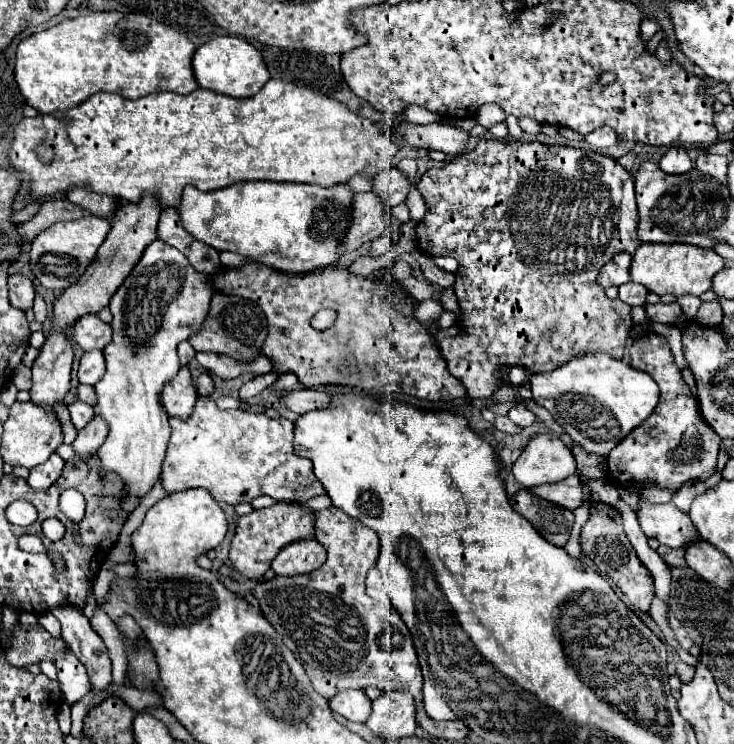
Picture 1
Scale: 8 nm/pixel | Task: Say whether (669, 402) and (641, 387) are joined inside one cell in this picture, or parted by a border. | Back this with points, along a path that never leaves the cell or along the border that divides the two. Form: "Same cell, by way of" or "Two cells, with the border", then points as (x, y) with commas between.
Two cells, with the border (635, 429), (652, 415), (656, 405), (659, 403), (660, 392), (658, 384), (655, 384), (654, 379), (648, 373), (634, 369), (634, 366), (630, 365)

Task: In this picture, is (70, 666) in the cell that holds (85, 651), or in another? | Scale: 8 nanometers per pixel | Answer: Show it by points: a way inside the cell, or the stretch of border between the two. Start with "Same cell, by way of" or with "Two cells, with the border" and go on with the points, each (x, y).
Two cells, with the border (65, 644), (69, 645), (69, 648), (74, 652), (74, 655), (78, 657), (78, 659), (84, 664), (84, 667), (86, 668), (90, 680), (90, 692)

